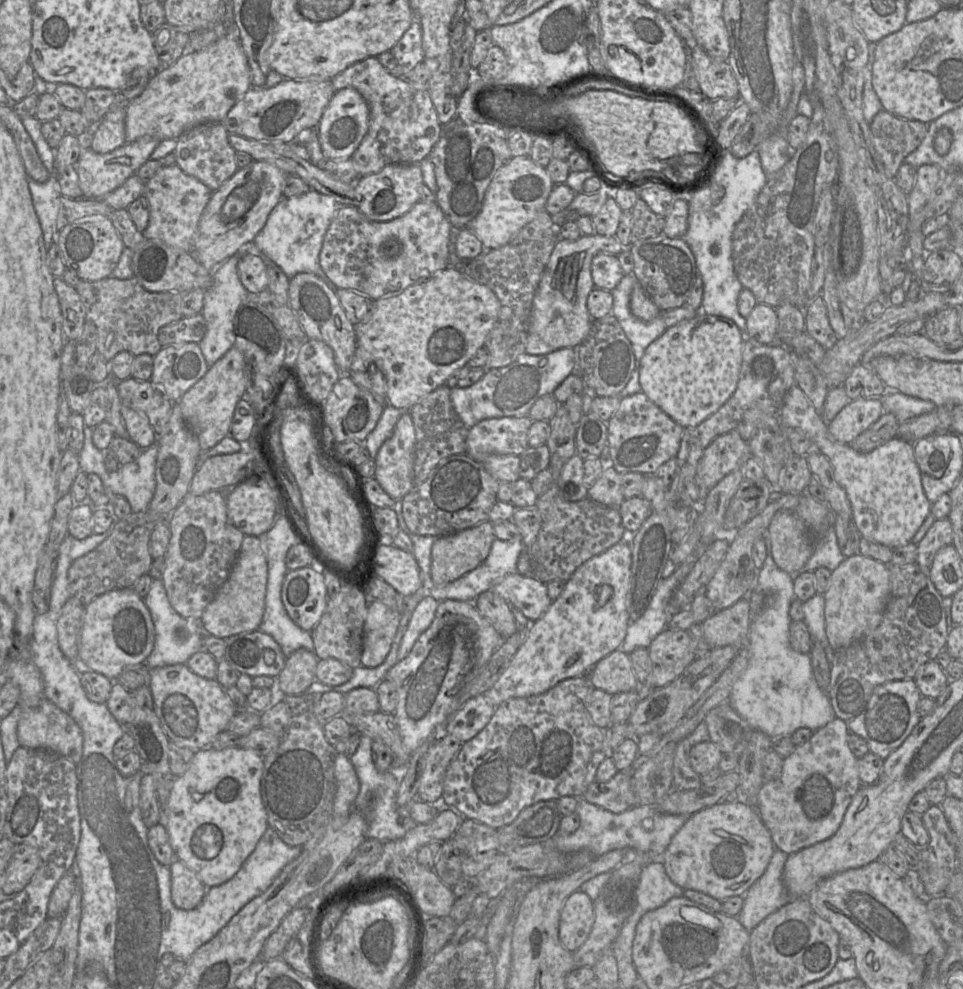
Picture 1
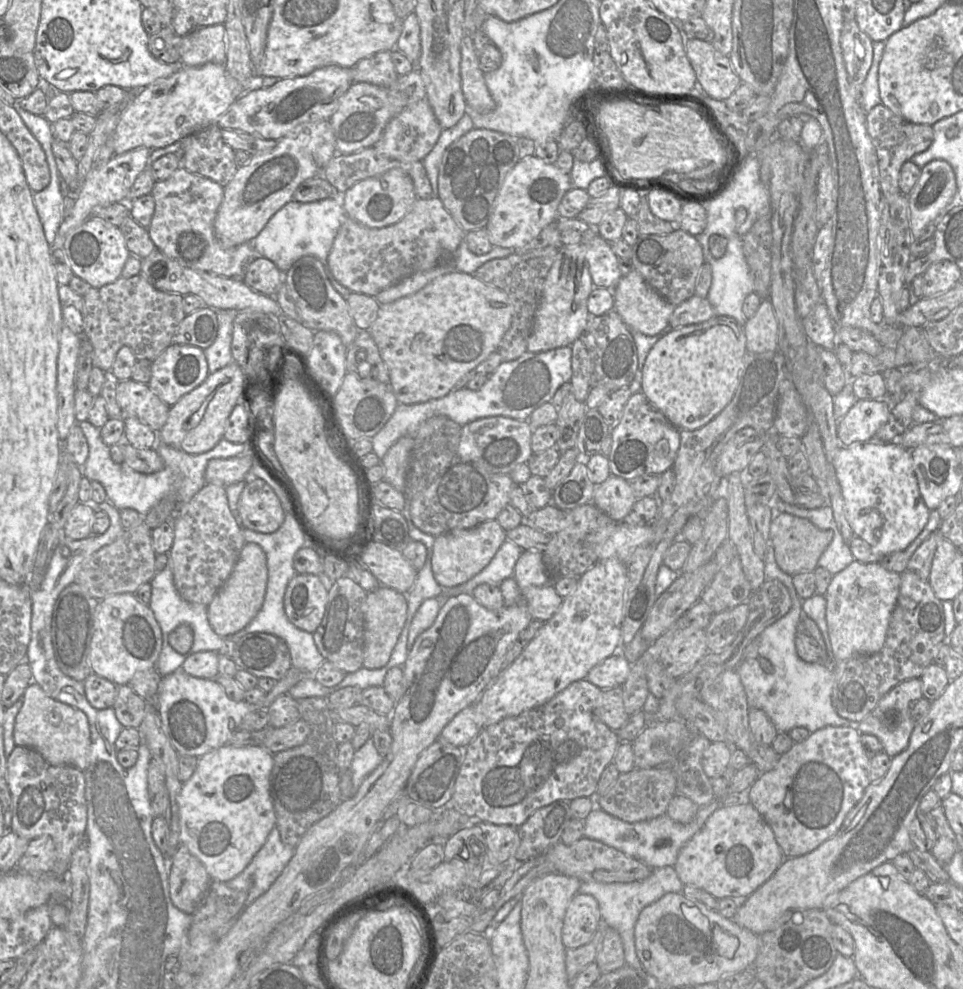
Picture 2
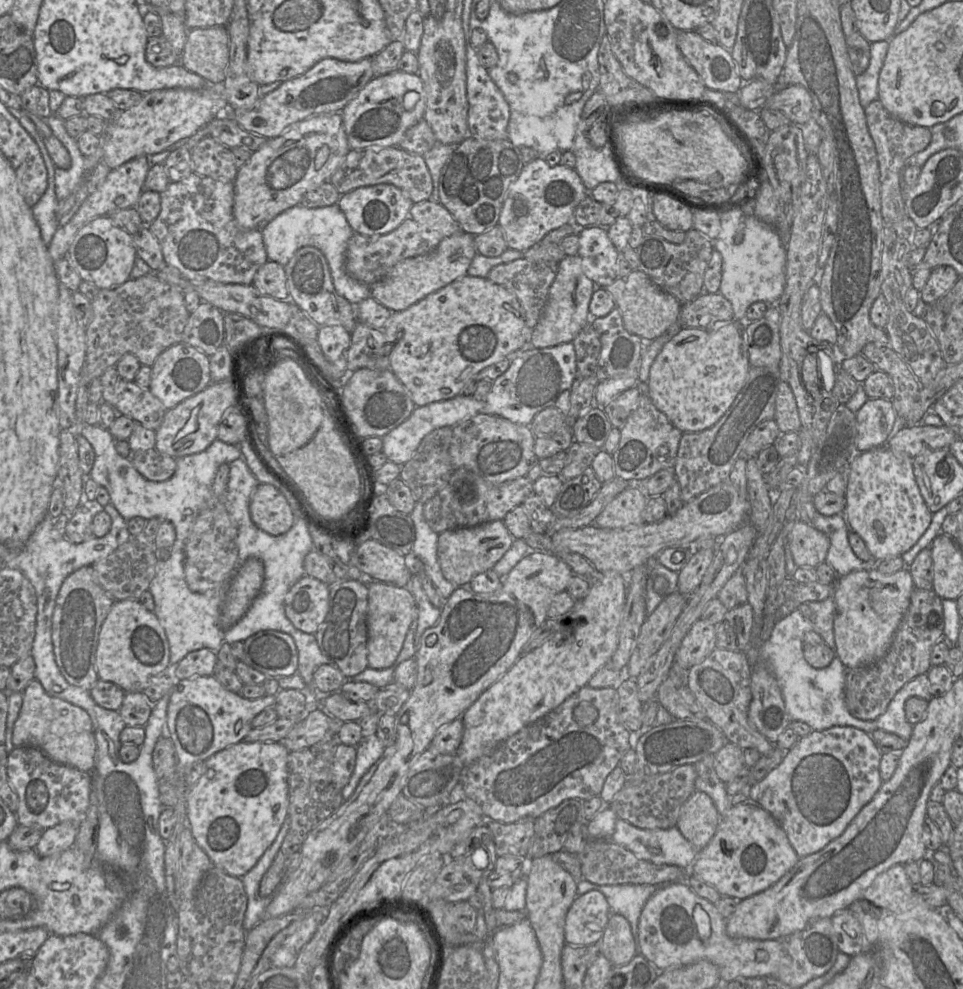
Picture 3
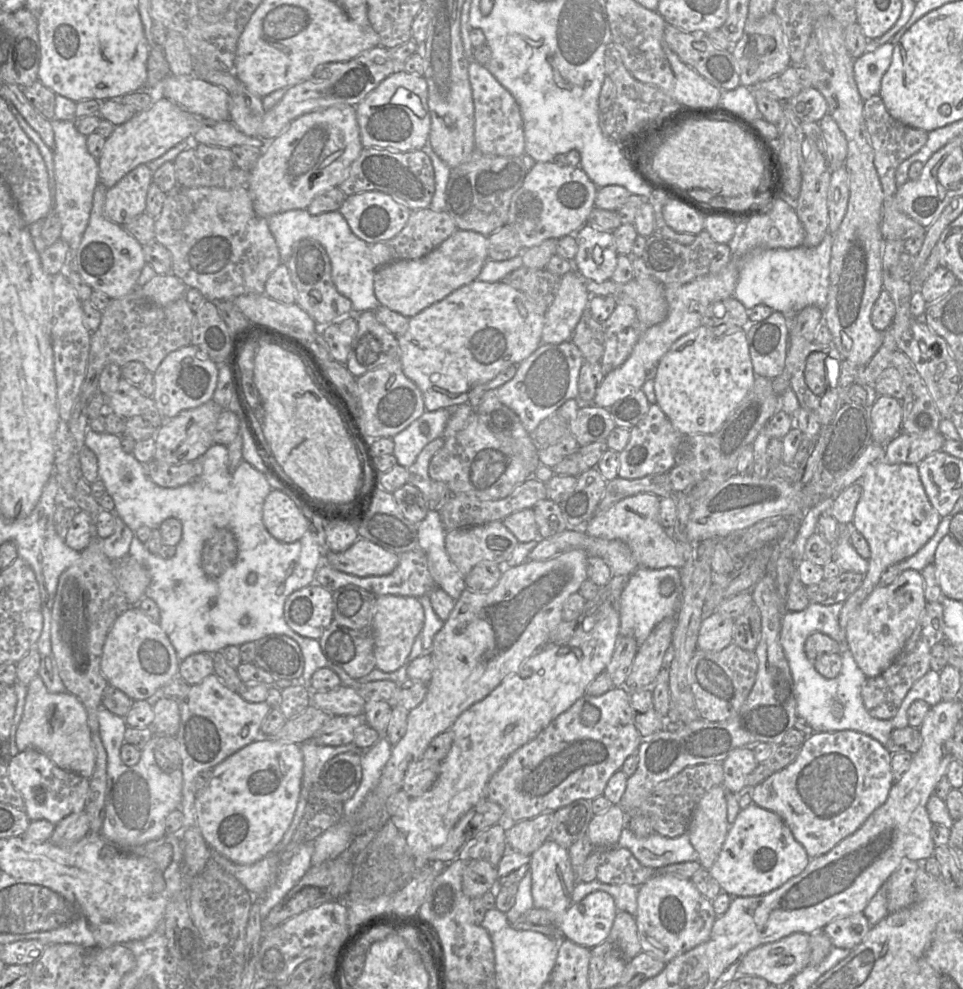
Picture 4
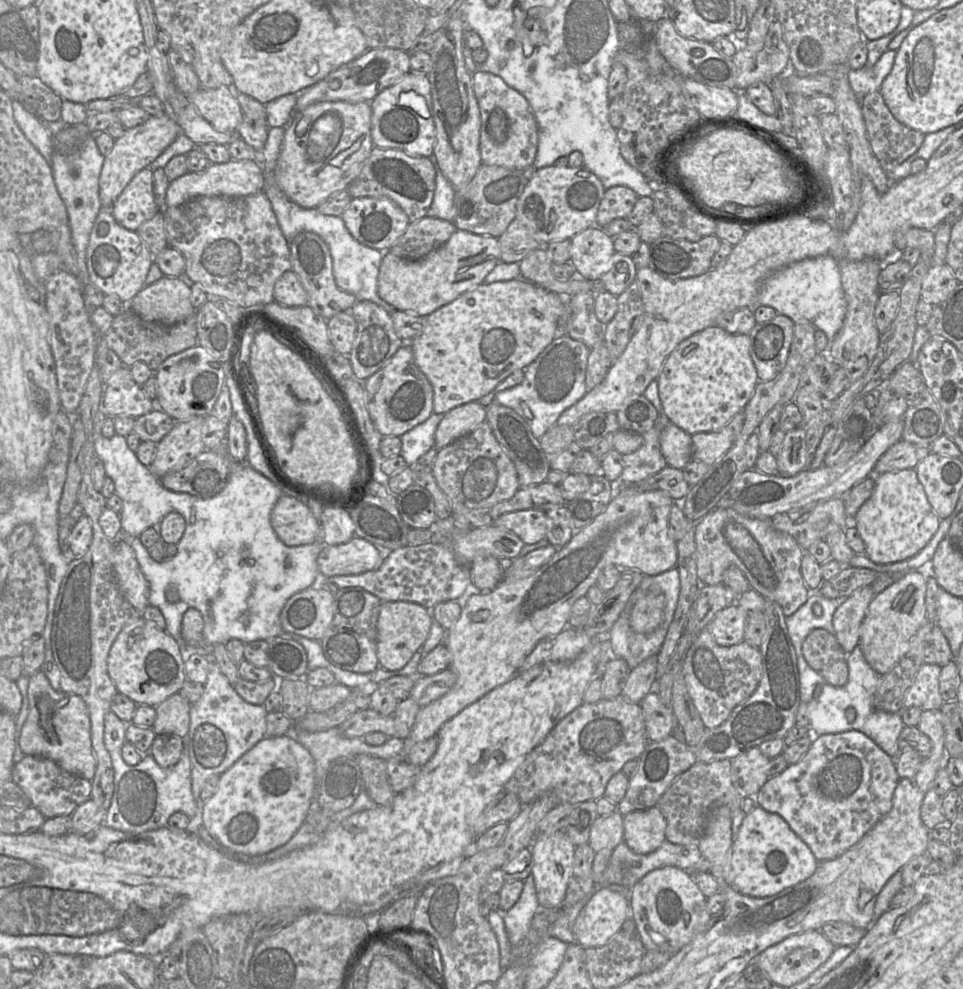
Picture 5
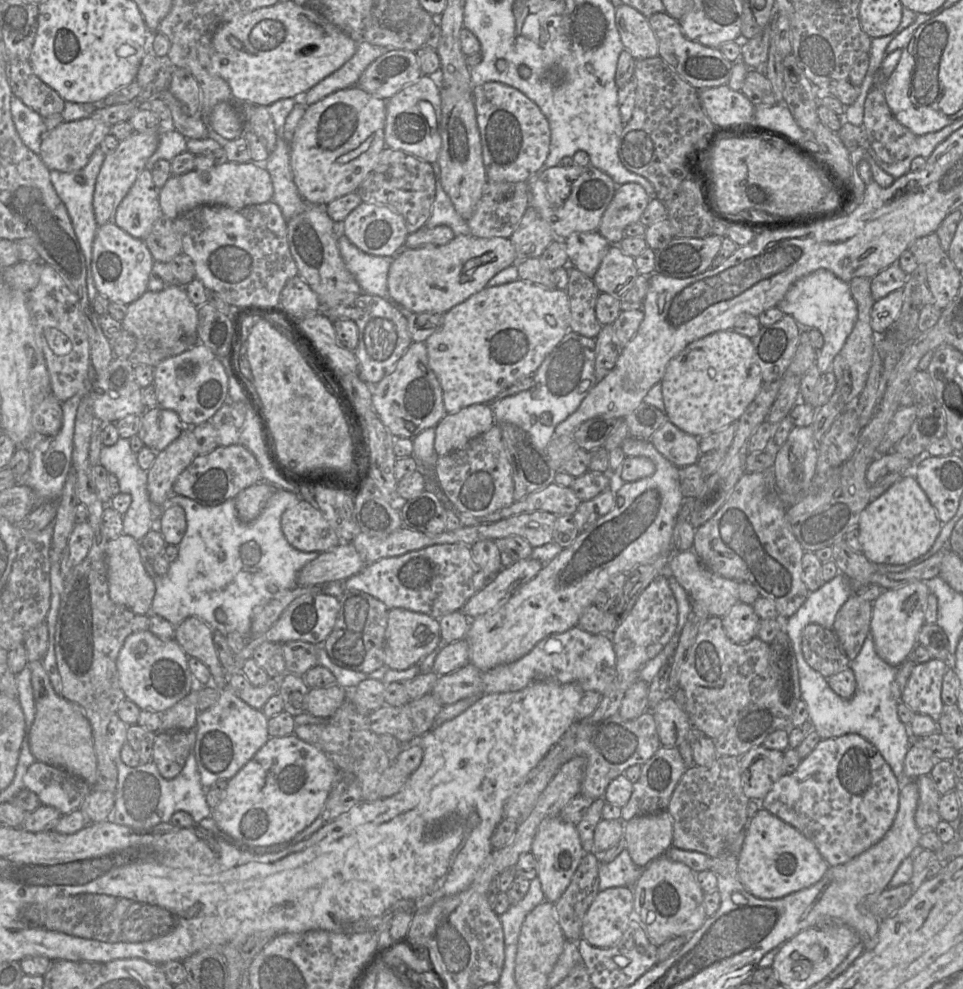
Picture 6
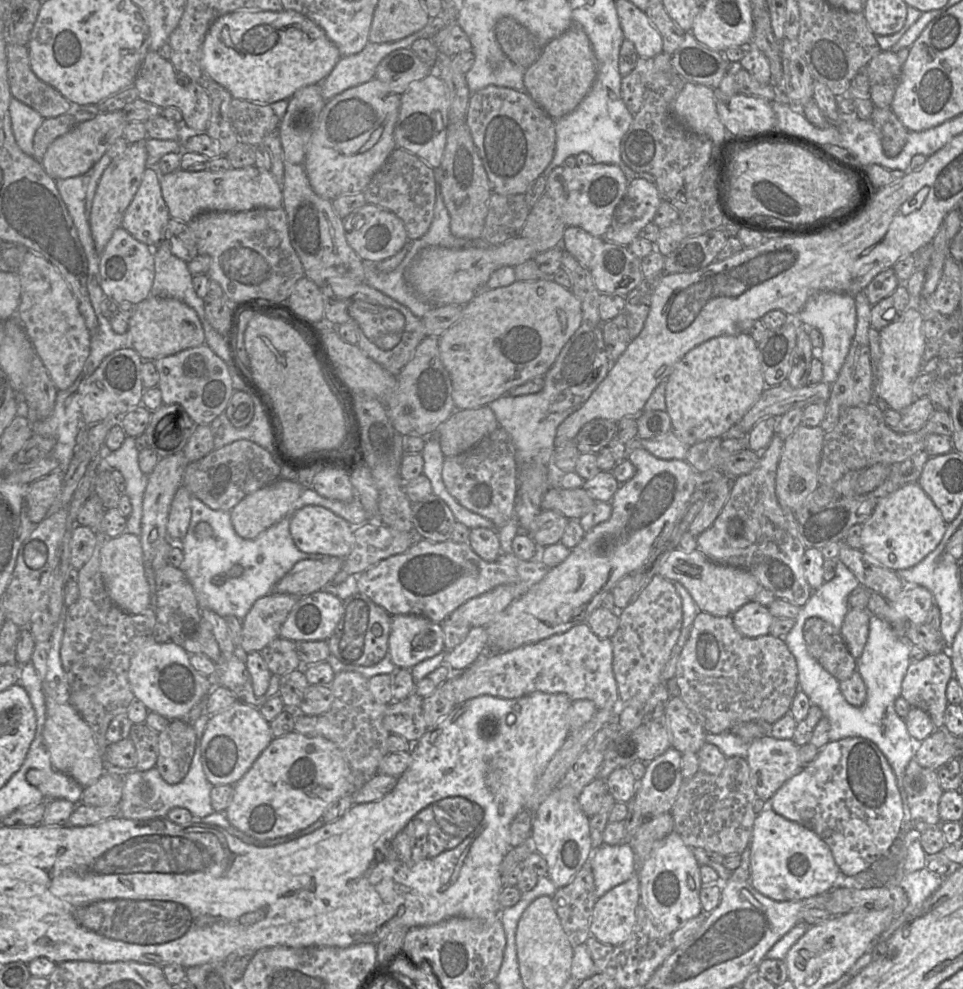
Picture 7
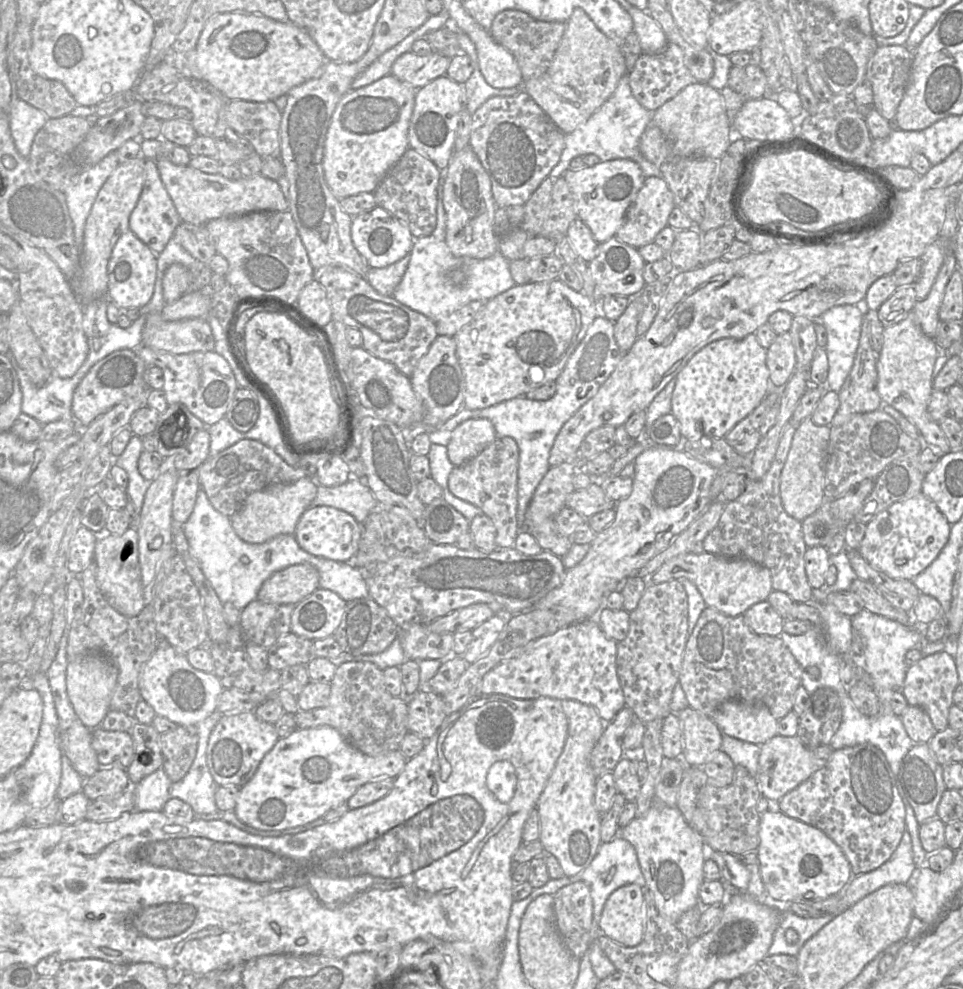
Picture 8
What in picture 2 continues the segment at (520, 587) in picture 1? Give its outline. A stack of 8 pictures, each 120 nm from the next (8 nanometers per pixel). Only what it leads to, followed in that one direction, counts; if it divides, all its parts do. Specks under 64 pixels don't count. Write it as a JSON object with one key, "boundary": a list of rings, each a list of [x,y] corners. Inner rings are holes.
{"boundary":[[[552,583],[524,588],[521,590],[521,596],[532,619],[543,622],[552,618],[563,602],[563,598],[557,594]]]}

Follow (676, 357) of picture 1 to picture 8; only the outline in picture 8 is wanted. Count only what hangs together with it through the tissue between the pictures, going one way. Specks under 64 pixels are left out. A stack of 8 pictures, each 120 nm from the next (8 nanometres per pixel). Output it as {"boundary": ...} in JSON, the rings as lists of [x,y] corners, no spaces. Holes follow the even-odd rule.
{"boundary":[[[755,333],[742,339],[722,338],[698,351],[676,376],[672,394],[672,414],[680,423],[683,440],[702,437],[724,438],[740,421],[754,411],[772,389],[766,363],[767,349],[763,348]]]}

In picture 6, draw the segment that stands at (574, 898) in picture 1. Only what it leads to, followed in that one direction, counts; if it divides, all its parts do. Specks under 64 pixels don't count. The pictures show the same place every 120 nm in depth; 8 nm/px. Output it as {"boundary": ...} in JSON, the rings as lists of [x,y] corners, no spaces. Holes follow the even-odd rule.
{"boundary":[[[633,887],[599,891],[583,918],[582,938],[594,947],[611,947],[622,938],[632,916]]]}

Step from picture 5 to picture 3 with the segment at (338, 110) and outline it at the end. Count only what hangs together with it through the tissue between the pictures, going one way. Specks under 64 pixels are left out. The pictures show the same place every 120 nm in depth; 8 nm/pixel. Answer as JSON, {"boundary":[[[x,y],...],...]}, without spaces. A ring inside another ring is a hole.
{"boundary":[[[340,112],[312,115],[288,127],[279,136],[268,139],[240,168],[234,183],[233,215],[237,225],[245,230],[262,230],[283,211],[298,205],[304,194],[329,181],[350,151]]]}

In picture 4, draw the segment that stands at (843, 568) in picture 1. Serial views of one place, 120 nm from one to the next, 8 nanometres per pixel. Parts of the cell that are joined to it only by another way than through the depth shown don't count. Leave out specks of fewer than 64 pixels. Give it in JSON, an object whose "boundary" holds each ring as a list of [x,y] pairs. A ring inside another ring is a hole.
{"boundary":[[[908,569],[888,586],[878,585],[853,613],[846,627],[846,645],[866,677],[878,676],[898,657],[926,603],[921,573]]]}

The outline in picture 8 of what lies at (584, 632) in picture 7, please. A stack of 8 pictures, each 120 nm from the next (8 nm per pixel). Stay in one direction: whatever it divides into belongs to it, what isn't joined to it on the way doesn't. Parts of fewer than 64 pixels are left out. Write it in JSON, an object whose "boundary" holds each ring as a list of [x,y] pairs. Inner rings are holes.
{"boundary":[[[596,618],[583,620],[530,642],[520,655],[496,665],[484,675],[479,694],[576,700],[593,706],[601,719],[609,723],[626,706],[616,657],[617,642],[605,635]]]}

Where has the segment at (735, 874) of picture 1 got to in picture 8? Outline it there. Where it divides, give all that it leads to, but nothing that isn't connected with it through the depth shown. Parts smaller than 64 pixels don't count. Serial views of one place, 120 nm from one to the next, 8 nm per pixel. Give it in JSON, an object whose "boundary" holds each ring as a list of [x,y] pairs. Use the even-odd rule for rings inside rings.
{"boundary":[[[782,812],[760,815],[757,856],[761,878],[768,896],[777,902],[813,904],[844,889],[853,877],[841,848],[820,829]]]}

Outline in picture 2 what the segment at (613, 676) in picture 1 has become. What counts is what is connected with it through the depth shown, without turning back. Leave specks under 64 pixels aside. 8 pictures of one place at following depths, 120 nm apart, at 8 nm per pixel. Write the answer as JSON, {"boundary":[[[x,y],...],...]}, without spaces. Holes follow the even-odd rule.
{"boundary":[[[617,651],[593,667],[586,678],[600,689],[620,687],[628,678],[631,666],[625,656]]]}

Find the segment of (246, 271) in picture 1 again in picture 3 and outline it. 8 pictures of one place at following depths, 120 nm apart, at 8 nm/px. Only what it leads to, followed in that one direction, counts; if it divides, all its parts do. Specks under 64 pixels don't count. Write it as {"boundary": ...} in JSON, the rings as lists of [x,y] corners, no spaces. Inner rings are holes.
{"boundary":[[[268,260],[255,273],[252,285],[262,294],[278,300],[288,300],[287,276],[284,266]]]}

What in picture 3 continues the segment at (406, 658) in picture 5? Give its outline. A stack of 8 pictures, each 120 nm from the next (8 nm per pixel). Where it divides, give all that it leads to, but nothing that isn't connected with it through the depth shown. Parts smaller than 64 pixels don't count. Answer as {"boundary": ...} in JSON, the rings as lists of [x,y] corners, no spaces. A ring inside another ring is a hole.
{"boundary":[[[368,580],[367,659],[370,668],[385,669],[394,664],[402,650],[416,611],[416,601],[408,587]]]}

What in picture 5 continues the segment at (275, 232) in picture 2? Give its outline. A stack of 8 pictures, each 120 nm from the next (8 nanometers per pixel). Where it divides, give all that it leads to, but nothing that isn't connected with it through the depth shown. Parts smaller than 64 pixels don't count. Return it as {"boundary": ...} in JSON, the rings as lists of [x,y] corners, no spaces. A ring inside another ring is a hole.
{"boundary":[[[285,127],[268,128],[266,144],[262,150],[264,156],[263,192],[271,202],[280,229],[288,241],[304,231],[314,232],[328,245],[332,257],[332,270],[336,285],[343,291],[353,294],[357,301],[371,301],[384,308],[388,313],[397,310],[383,300],[377,289],[378,273],[384,252],[368,247],[357,241],[345,226],[341,216],[325,215],[317,208],[303,208],[291,201],[275,182],[276,167],[284,140]]]}

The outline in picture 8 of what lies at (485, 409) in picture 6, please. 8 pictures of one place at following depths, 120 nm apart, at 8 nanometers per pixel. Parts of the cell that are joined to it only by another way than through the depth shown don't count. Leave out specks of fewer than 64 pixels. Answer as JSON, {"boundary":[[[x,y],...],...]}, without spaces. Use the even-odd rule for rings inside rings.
{"boundary":[[[486,418],[468,419],[452,432],[447,448],[449,461],[461,466],[476,457],[496,438],[493,423]]]}

